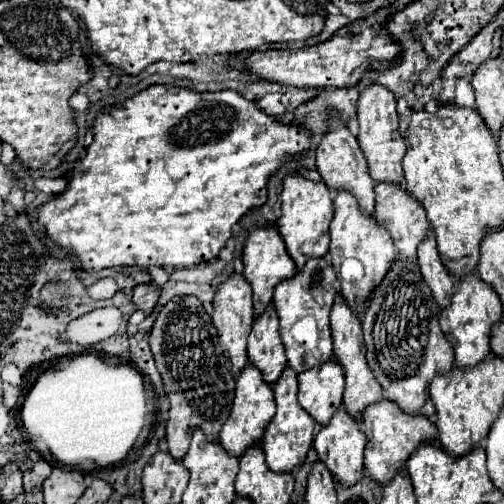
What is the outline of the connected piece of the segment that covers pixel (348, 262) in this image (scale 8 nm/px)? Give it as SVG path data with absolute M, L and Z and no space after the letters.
M338 190L334 194L334 218L330 224L330 256L336 272L340 275L340 292L350 306L356 302L364 302L370 292L378 286L378 280L386 276L386 268L390 268L396 248L386 232L384 224L376 220L374 214L364 214L360 210L358 200L348 190Z

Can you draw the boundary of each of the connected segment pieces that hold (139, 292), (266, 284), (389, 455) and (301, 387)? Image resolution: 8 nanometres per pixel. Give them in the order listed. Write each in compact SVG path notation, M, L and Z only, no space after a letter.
M146 284L146 286L136 286L134 288L134 296L132 296L132 302L136 304L136 308L140 308L142 312L150 314L156 300L158 300L158 290L154 284Z
M256 224L248 230L246 242L244 242L244 252L242 252L242 262L244 262L244 276L250 282L252 292L254 292L254 312L256 314L262 312L266 308L266 304L270 304L274 286L280 280L294 276L294 272L296 272L296 264L290 258L290 254L286 252L286 244L284 244L282 236L270 224L264 224L264 226Z
M380 400L362 412L362 424L366 432L366 450L364 450L364 468L374 476L380 484L392 480L392 476L404 468L408 456L418 448L420 442L432 440L436 436L436 426L422 414L406 414L392 400Z
M336 358L298 374L298 402L320 424L326 424L330 412L342 406L342 388L344 368Z

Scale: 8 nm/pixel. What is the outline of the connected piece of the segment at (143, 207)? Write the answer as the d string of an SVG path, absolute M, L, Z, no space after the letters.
M154 84L128 100L124 108L112 106L94 120L94 142L66 176L66 190L36 210L48 238L74 254L86 272L116 266L186 268L216 258L240 216L266 202L268 178L284 158L302 154L310 146L308 132L278 122L234 90L198 94Z

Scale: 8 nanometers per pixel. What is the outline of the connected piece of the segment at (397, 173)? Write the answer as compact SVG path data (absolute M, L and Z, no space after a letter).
M374 82L368 84L358 98L358 142L364 150L364 156L368 160L370 176L376 182L402 182L402 156L406 152L406 144L398 132L398 112L396 112L396 96L384 88L382 84Z

